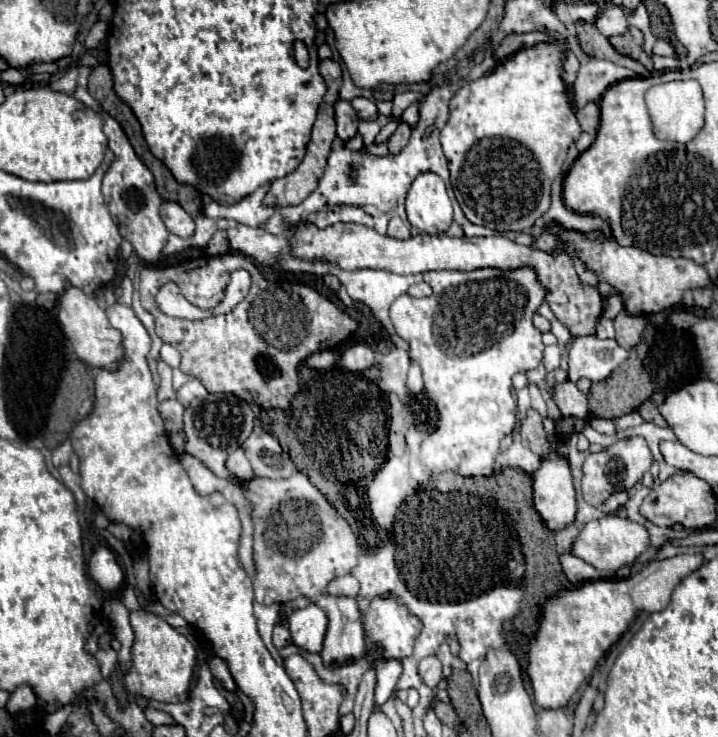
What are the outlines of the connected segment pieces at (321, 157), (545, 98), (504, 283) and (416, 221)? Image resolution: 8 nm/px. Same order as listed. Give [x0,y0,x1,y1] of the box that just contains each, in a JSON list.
[[264,58,342,207],[440,32,582,232],[390,266,548,476],[406,172,452,234]]

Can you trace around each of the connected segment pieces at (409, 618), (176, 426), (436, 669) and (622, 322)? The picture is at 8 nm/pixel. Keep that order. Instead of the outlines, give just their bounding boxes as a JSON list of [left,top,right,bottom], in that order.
[[364,598,420,658],[160,400,184,434],[418,656,442,688],[614,310,646,350]]

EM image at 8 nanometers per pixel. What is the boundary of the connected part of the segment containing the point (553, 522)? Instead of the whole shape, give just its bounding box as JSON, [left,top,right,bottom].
[532,450,576,530]

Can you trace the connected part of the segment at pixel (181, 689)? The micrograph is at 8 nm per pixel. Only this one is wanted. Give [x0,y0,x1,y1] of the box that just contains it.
[124,610,196,702]

